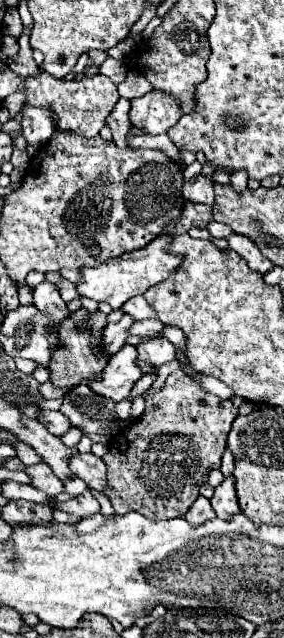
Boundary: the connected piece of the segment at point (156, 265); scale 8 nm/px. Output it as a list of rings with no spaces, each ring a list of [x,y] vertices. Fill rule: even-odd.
[[[157,236],[153,242],[149,242],[149,246],[141,248],[141,250],[133,250],[133,252],[121,254],[117,258],[109,258],[109,260],[105,260],[103,264],[99,264],[95,268],[83,266],[81,268],[83,278],[77,284],[79,296],[81,298],[91,298],[95,302],[107,302],[113,310],[117,310],[129,298],[145,294],[149,288],[161,284],[181,264],[181,258],[169,256],[165,252],[165,248],[169,246],[169,242],[171,242],[171,236],[161,236],[161,238]]]

